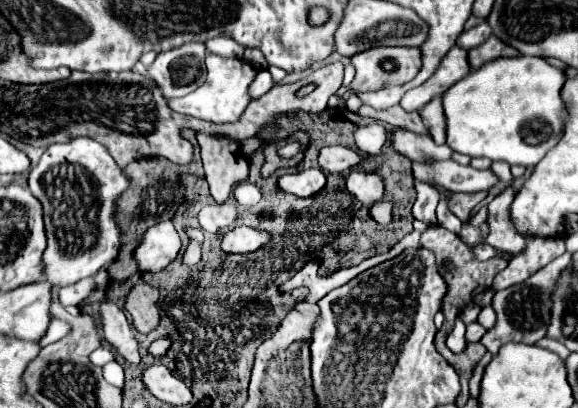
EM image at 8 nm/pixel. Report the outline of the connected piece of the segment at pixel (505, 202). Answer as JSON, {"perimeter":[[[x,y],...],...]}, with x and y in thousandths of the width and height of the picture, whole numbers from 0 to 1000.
{"perimeter":[[[877,456],[863,480],[856,480],[856,490],[846,495],[843,598],[849,598],[853,608],[863,608],[863,613],[874,613],[881,623],[898,623],[898,613],[905,613],[905,603],[908,603],[908,588],[891,564],[891,554],[884,549],[884,534],[881,534],[888,485],[891,485],[891,466],[888,466],[888,456]]]}

